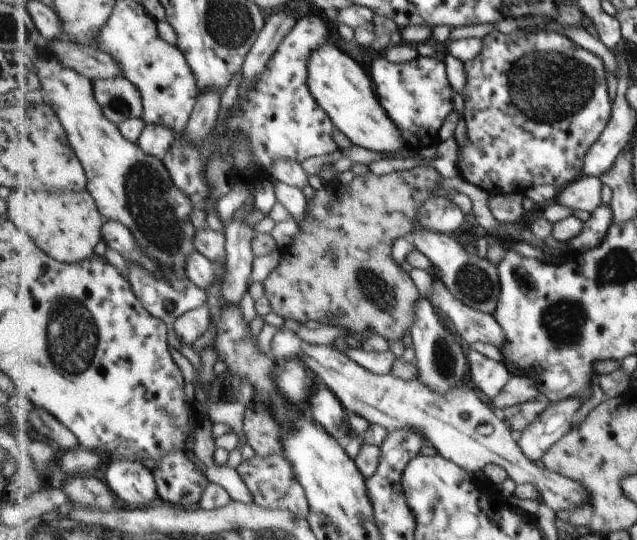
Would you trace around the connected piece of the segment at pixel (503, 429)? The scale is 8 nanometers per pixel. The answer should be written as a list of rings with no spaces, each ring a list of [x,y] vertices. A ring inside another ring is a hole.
[[[285,327],[273,336],[271,340],[271,356],[274,359],[286,360],[289,358],[299,358],[304,361],[309,369],[312,369],[320,377],[322,384],[325,384],[342,402],[344,408],[355,415],[361,416],[370,423],[376,423],[384,427],[388,432],[401,428],[418,429],[425,437],[428,443],[433,444],[441,456],[460,465],[467,472],[476,474],[483,471],[489,464],[504,467],[509,474],[509,478],[515,481],[516,485],[530,483],[537,486],[545,503],[553,512],[558,515],[559,512],[574,510],[586,503],[595,503],[593,493],[584,483],[572,480],[557,472],[552,472],[546,467],[537,467],[534,461],[531,461],[524,450],[521,449],[518,436],[506,420],[499,419],[495,415],[495,410],[489,405],[485,405],[477,393],[473,391],[469,380],[458,384],[458,386],[445,395],[441,395],[425,385],[419,379],[404,381],[392,374],[376,374],[369,371],[365,366],[359,365],[351,356],[337,351],[333,345],[309,344],[297,337],[294,331]],[[481,425],[491,425],[493,432],[490,435],[483,435],[479,431]]]

